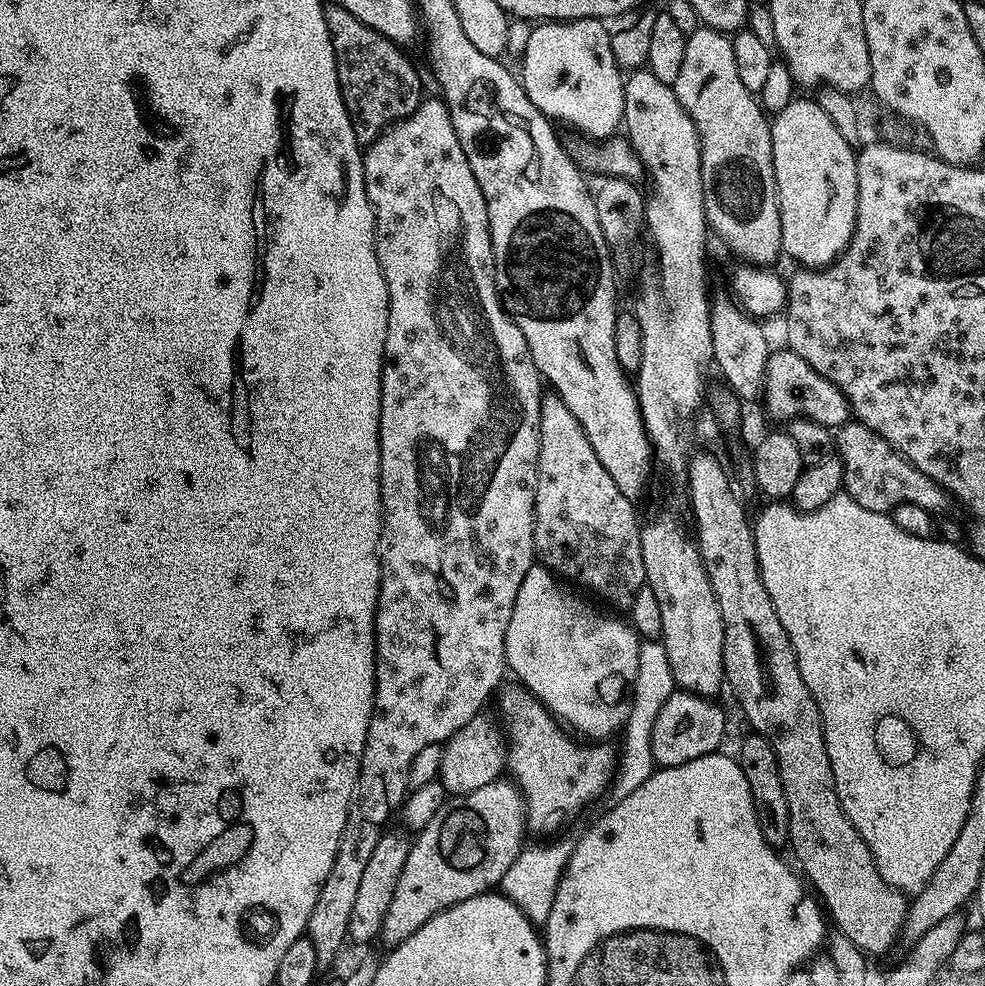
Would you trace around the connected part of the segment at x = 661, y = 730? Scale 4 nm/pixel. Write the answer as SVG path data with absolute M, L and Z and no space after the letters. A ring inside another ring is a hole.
M683 690L674 691L670 698L666 698L662 710L658 710L652 735L652 756L660 768L673 768L694 762L694 758L708 756L721 747L719 744L724 740L728 720L716 703L715 699Z

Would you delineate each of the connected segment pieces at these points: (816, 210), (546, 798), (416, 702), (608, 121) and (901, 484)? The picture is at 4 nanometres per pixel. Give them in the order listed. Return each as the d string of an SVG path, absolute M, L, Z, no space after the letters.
M792 99L786 110L771 117L770 123L776 201L780 203L782 222L780 247L805 269L827 268L846 251L854 234L858 206L857 153L838 134L834 122L815 99Z
M512 682L512 685L507 688L507 686L501 687L498 692L498 697L500 696L500 712L504 715L506 721L508 721L508 728L506 724L506 768L510 773L512 771L511 779L514 781L517 788L524 796L524 815L526 817L526 828L529 833L541 832L541 837L548 838L559 830L563 824L568 824L580 811L583 810L587 804L592 804L596 799L599 798L603 792L607 793L609 791L610 785L612 783L612 777L616 775L616 769L618 767L618 752L613 745L608 742L584 742L581 743L579 739L573 738L565 729L562 727L559 720L555 716L550 715L547 710L540 705L540 701L528 691L527 688L521 686L519 683Z
M424 98L421 100L416 112L410 114L404 120L389 124L380 137L374 143L369 144L364 152L364 189L368 195L370 206L376 215L378 266L382 266L382 274L386 278L386 290L388 291L388 325L386 326L386 346L384 347L384 369L380 379L380 506L382 509L382 527L380 529L380 546L378 549L380 553L380 593L376 603L376 697L374 698L372 721L366 734L366 746L362 750L362 758L360 759L360 773L356 779L356 785L352 791L350 806L346 814L346 826L342 826L342 838L338 838L338 854L334 854L334 866L330 866L330 874L326 878L326 882L322 882L322 890L318 890L318 902L314 902L314 910L310 910L310 918L308 919L306 935L312 941L312 949L316 955L316 966L320 970L331 966L340 947L346 944L348 940L347 927L349 925L350 910L353 909L353 903L356 901L358 885L361 883L362 874L365 873L365 867L369 863L369 859L373 857L374 846L378 844L379 839L382 838L389 827L388 819L394 816L397 809L403 805L410 791L408 786L410 762L414 762L414 758L418 758L418 750L422 750L426 746L434 746L435 744L443 745L445 740L451 738L458 730L462 730L462 726L466 726L466 722L470 722L470 718L481 715L483 708L480 707L487 702L488 695L492 691L493 695L501 687L502 681L500 679L506 676L506 665L504 662L506 626L510 626L510 614L514 610L514 598L518 598L518 586L522 586L522 578L526 578L526 570L530 570L536 554L532 519L534 518L534 498L536 497L536 463L538 462L538 450L540 449L540 397L542 395L540 384L542 385L542 377L540 371L534 366L532 355L526 346L526 338L522 334L522 330L518 330L518 326L508 317L507 312L504 310L504 305L500 303L500 294L496 290L496 267L494 266L494 254L492 253L492 239L490 238L490 222L488 221L488 211L486 210L486 198L482 198L482 190L478 186L478 182L474 182L474 174L470 170L470 162L466 162L466 154L462 154L462 146L458 142L458 134L454 130L454 122L450 118L448 107L444 104L443 99L435 99L429 100L429 98Z
M569 20L557 23L555 28L556 33L541 44L539 39L532 39L523 53L522 83L530 102L557 125L569 124L593 141L615 137L624 118L626 76L614 58L614 50L610 50L608 24L603 20Z
M849 422L835 433L836 452L842 462L844 471L843 491L858 506L866 510L874 510L885 514L894 508L901 508L903 504L922 506L922 510L939 514L950 505L949 493L945 492L938 482L934 482L922 470L918 470L898 450L894 450L888 442L883 440L874 430L865 424Z

